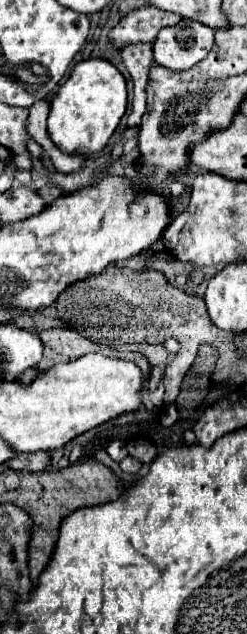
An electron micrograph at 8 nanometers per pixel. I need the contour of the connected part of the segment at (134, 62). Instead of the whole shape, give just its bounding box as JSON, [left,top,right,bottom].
[121,44,153,126]

